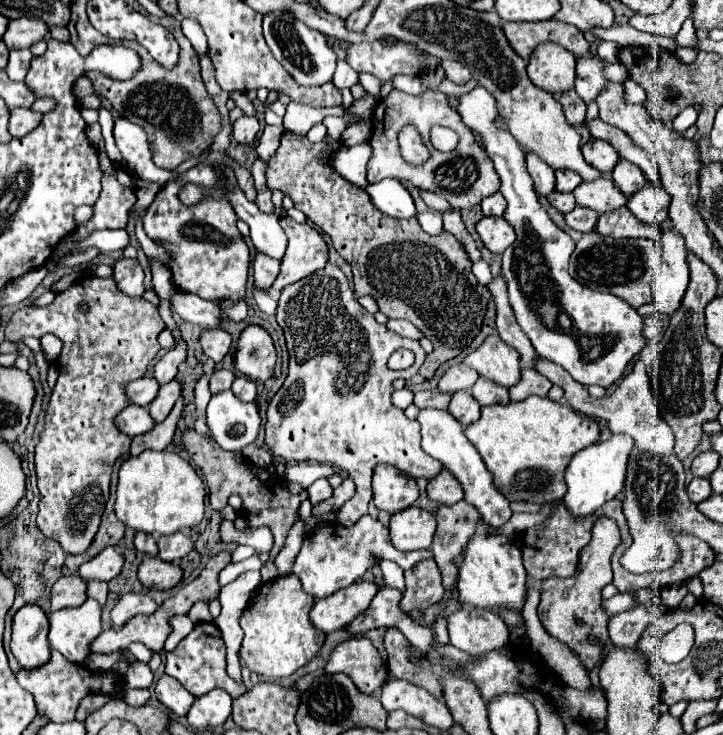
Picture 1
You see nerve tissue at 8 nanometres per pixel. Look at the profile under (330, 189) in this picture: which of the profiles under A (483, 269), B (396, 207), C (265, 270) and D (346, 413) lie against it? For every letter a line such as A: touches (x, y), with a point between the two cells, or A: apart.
A: touches (477, 277)
B: touches (383, 212)
C: apart
D: touches (422, 364)

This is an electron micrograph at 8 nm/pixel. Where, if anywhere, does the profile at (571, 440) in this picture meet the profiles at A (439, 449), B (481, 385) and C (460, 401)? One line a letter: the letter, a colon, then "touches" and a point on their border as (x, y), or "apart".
A: touches (485, 466)
B: touches (496, 403)
C: touches (475, 420)

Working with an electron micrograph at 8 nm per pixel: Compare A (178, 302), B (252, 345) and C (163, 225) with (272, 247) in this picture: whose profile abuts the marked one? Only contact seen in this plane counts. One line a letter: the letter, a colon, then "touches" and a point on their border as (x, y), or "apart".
A: apart
B: apart
C: touches (229, 204)

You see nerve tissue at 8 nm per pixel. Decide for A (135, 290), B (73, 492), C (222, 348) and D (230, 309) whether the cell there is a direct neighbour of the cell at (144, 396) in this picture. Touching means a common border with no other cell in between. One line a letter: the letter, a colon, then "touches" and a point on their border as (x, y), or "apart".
A: apart
B: touches (129, 382)
C: apart
D: apart

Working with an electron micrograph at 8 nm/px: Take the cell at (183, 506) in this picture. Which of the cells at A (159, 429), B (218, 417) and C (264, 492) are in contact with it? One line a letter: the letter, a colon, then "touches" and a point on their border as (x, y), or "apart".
A: touches (146, 450)
B: apart
C: touches (201, 477)

